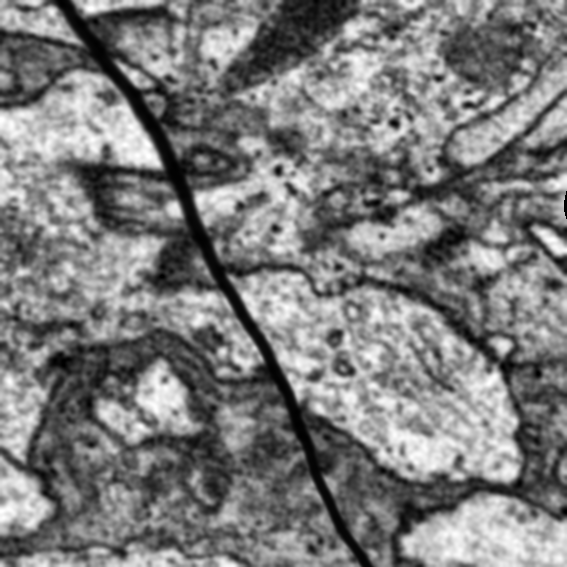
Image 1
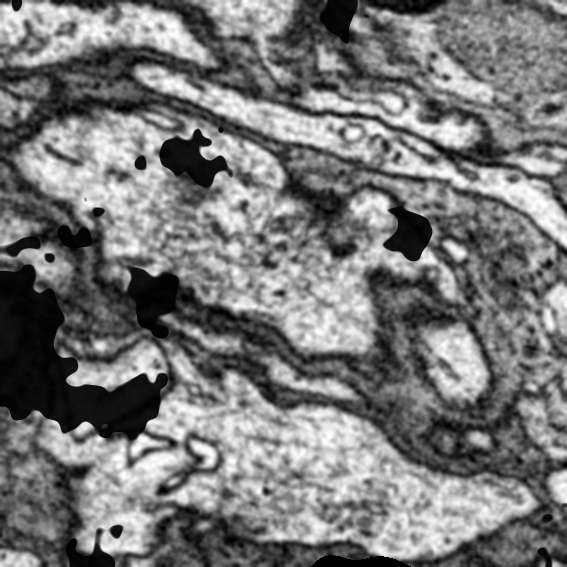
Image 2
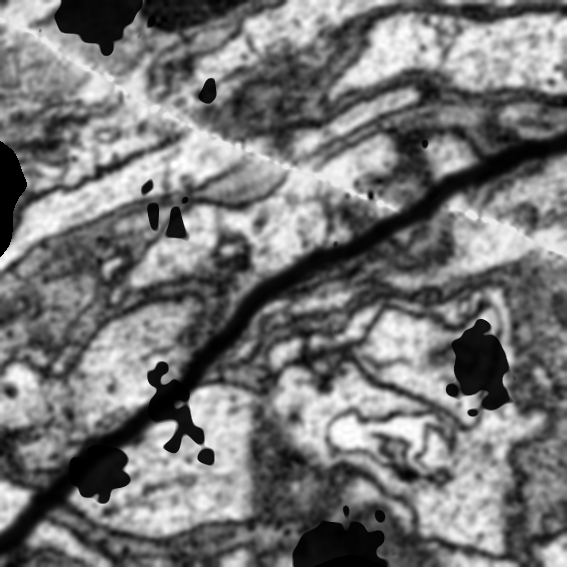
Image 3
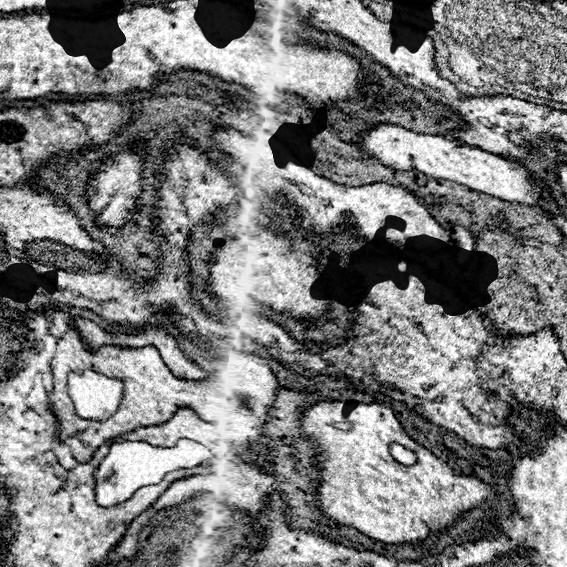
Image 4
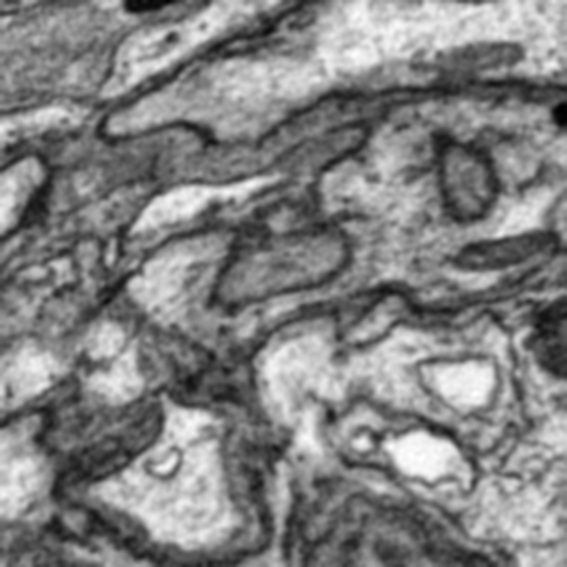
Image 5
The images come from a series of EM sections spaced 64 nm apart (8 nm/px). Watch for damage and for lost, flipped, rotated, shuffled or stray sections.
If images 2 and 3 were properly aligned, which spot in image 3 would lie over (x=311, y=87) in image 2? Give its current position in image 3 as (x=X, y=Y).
(x=269, y=105)

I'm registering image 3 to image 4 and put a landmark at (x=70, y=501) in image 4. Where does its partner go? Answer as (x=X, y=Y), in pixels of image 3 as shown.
(x=478, y=473)

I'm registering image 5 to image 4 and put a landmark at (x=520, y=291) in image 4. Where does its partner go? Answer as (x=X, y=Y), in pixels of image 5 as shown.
(x=59, y=304)

